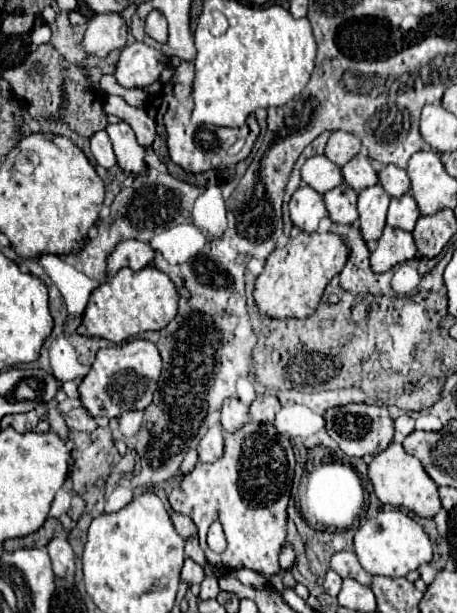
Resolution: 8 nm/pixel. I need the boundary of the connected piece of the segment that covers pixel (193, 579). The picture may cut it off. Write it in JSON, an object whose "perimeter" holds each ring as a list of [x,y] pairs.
{"perimeter":[[[185,557],[185,565],[183,565],[183,569],[181,569],[181,581],[193,585],[193,583],[201,583],[203,577],[205,577],[203,567],[197,565],[193,559]]]}

